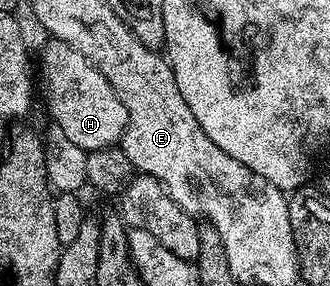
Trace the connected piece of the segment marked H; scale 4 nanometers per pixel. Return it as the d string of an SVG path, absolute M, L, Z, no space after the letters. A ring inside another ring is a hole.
M56 39L46 42L45 50L41 53L39 89L45 92L45 105L53 115L52 124L58 125L71 143L87 151L114 148L129 122L129 112L121 97L78 49Z

